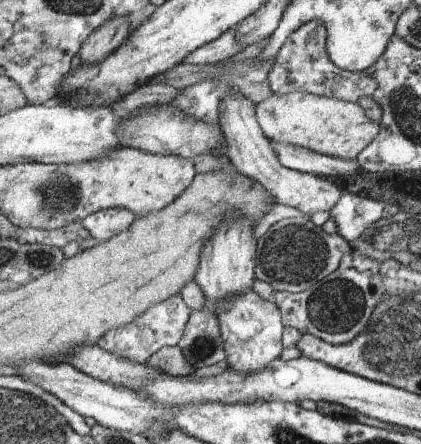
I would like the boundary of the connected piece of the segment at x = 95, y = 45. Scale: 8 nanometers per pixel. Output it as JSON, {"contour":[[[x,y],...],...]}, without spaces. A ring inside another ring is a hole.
{"contour":[[[114,17],[107,21],[83,43],[80,53],[81,63],[94,65],[104,61],[111,53],[115,53],[130,33],[128,17]]]}

